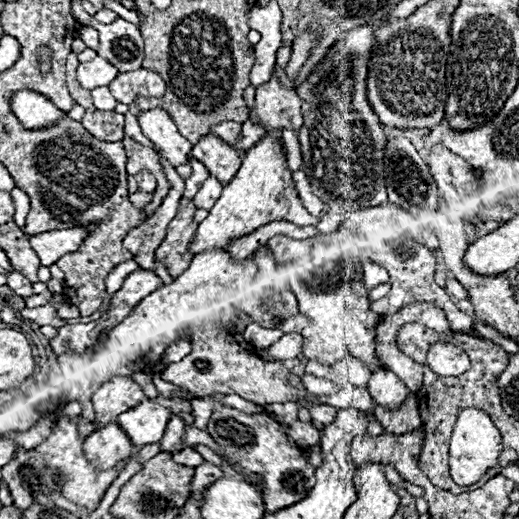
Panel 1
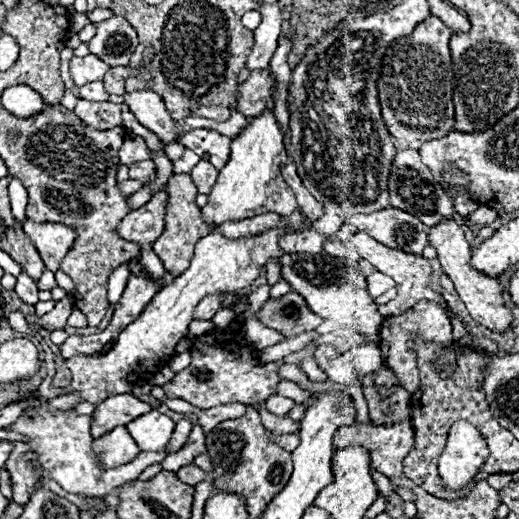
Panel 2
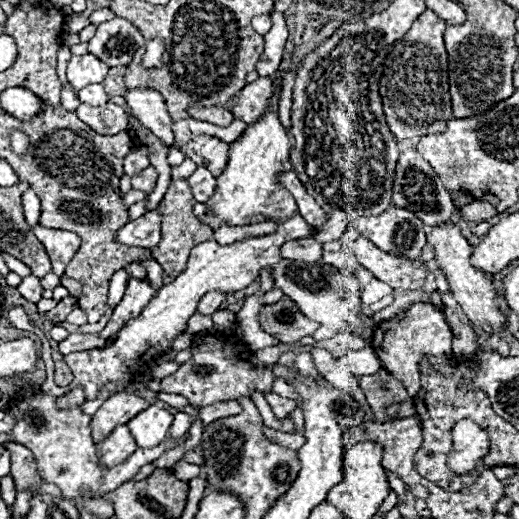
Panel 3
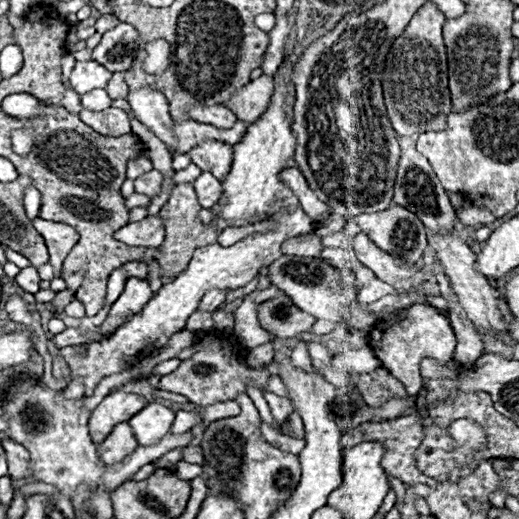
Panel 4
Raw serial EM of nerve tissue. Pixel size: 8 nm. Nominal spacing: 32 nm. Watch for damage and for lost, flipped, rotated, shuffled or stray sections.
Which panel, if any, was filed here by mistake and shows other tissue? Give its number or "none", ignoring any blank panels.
none

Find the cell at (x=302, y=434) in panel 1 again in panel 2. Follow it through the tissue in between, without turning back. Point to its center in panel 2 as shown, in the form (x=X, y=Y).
(x=280, y=426)

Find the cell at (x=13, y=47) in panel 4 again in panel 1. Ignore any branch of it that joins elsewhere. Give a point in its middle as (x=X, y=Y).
(x=6, y=56)

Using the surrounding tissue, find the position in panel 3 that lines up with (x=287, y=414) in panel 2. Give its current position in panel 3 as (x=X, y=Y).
(x=289, y=414)

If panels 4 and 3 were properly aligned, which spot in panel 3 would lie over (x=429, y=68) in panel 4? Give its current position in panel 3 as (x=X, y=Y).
(x=430, y=75)

